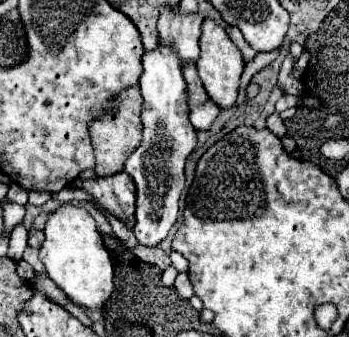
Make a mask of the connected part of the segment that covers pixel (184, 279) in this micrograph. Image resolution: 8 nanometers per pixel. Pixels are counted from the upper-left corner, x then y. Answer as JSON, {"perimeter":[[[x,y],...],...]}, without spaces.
{"perimeter":[[[180,273],[180,275],[176,277],[174,287],[176,287],[176,293],[178,293],[180,299],[190,299],[190,297],[194,295],[194,289],[192,289],[192,283],[190,283],[190,279],[188,279],[188,273]]]}

